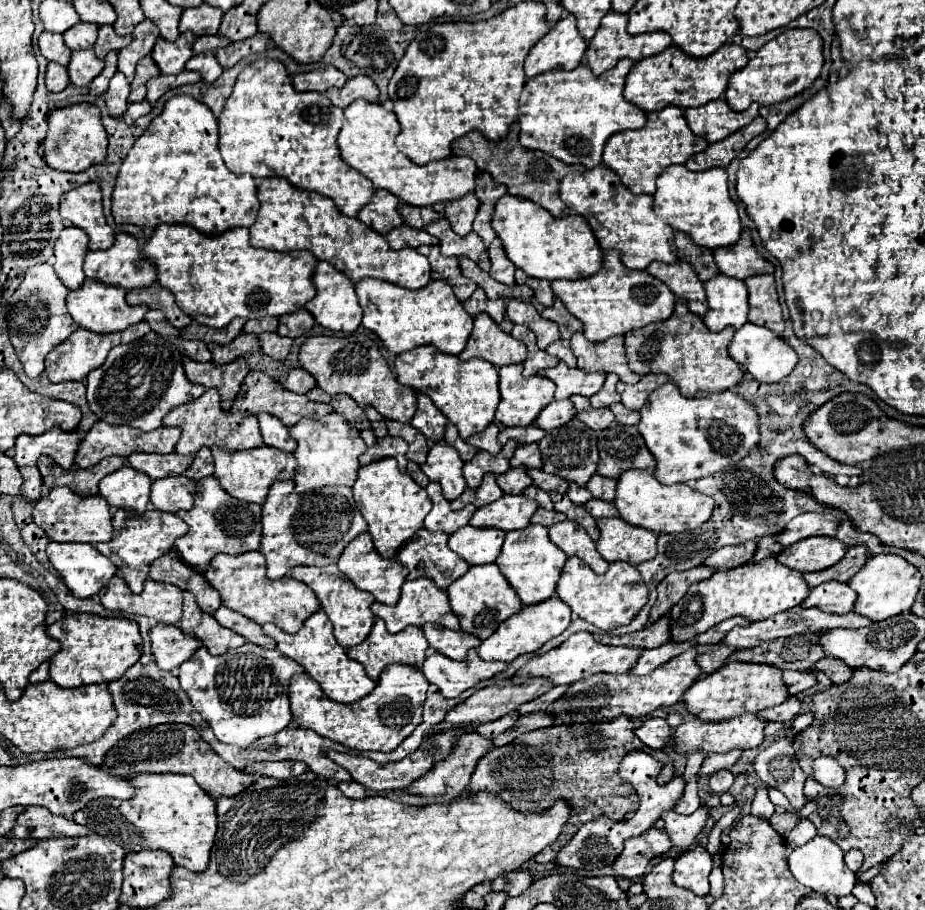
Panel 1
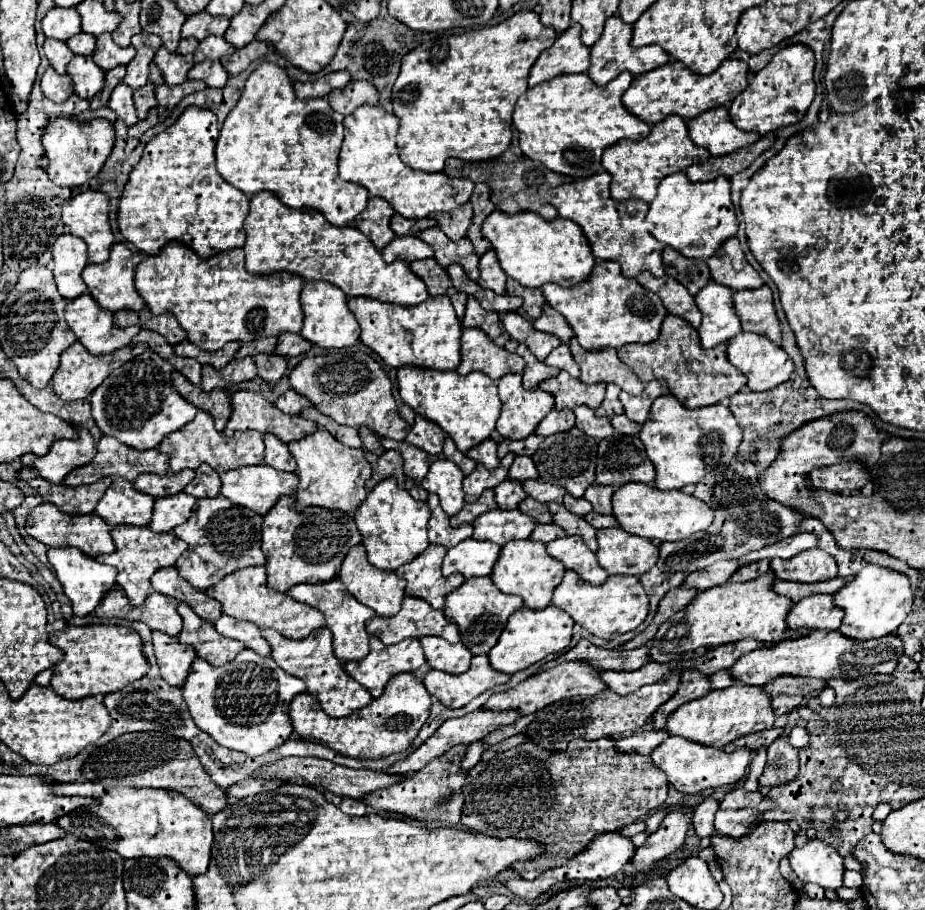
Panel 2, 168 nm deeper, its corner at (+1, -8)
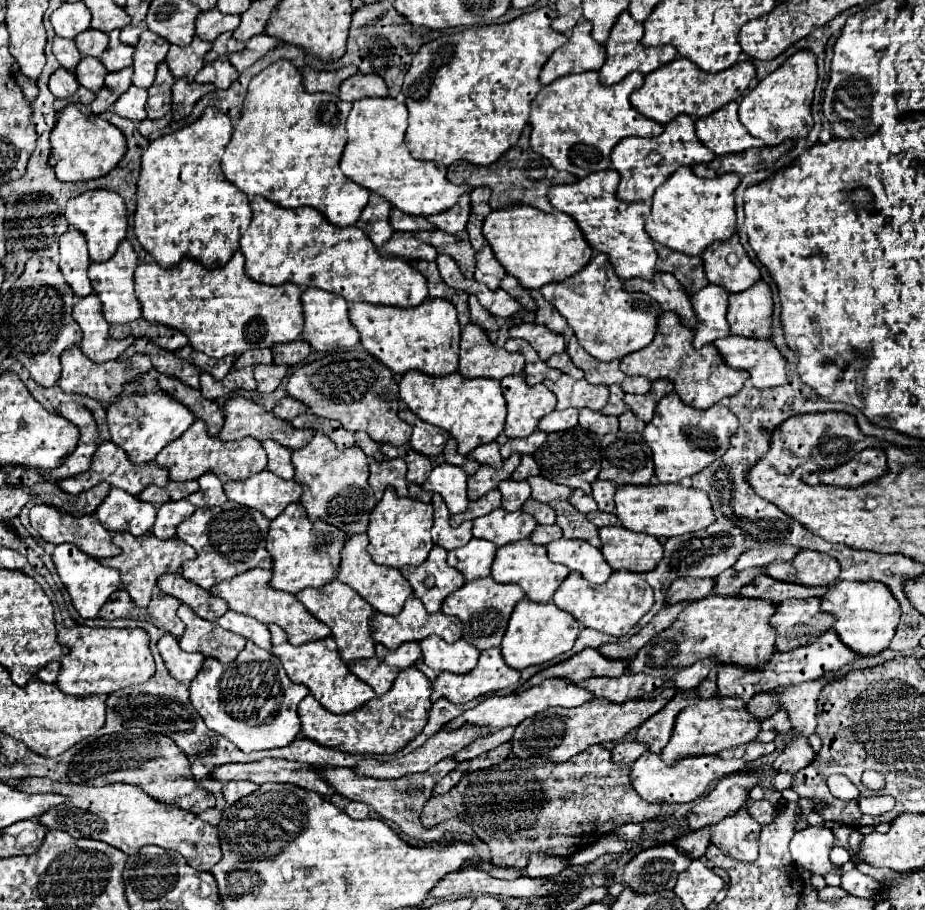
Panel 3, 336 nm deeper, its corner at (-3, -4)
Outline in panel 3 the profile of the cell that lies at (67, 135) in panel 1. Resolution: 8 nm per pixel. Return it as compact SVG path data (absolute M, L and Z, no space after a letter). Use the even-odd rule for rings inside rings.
M73 103L59 113L59 121L51 133L51 153L55 157L55 173L59 181L89 181L107 175L123 159L127 143L123 133L97 115L85 115L81 105Z

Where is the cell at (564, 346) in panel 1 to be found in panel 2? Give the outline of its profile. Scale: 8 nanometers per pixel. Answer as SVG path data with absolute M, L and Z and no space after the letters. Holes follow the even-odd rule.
M559 345L555 351L551 351L551 355L545 359L545 365L559 367L559 369L567 371L571 377L579 377L579 367L567 345Z

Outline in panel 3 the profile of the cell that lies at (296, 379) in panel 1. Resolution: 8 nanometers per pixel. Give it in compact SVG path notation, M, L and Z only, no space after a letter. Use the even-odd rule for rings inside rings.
M285 397L273 407L273 415L279 419L285 419L285 421L291 421L293 417L297 417L299 413L305 413L305 411L307 411L307 407L293 397Z

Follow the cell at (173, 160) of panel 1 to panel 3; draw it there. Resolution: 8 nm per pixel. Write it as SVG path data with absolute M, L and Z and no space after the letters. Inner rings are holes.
M207 107L203 117L195 123L155 139L141 157L141 175L137 183L137 211L133 217L135 235L143 249L153 255L161 267L175 267L183 257L195 259L209 269L221 267L239 249L239 239L251 221L251 207L247 195L239 191L233 183L227 183L221 171L221 157L225 145L231 139L231 119L215 109Z

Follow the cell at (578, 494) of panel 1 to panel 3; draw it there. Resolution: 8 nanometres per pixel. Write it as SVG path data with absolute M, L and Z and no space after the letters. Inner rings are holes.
M575 489L575 491L573 491L573 495L569 497L569 503L575 505L581 513L591 513L591 511L597 509L595 499L593 499L591 495L585 495L581 489Z

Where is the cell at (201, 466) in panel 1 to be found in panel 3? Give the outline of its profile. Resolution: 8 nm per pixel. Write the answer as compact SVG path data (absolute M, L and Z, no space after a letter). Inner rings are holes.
M211 473L201 475L199 485L201 485L199 491L187 497L195 507L215 507L215 505L223 505L227 501L223 483L215 475L211 475Z

